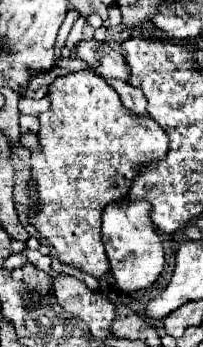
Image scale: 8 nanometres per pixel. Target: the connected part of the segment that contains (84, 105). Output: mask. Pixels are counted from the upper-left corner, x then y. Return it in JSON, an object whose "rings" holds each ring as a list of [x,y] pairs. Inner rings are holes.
{"rings":[[[77,71],[77,73],[67,73],[65,77],[57,77],[55,83],[51,83],[51,87],[49,87],[49,101],[51,101],[49,111],[45,111],[45,113],[39,115],[39,125],[41,125],[41,129],[39,129],[37,137],[39,137],[41,151],[39,151],[39,153],[37,153],[37,151],[31,153],[31,167],[29,167],[31,177],[29,177],[27,189],[29,189],[29,193],[33,193],[33,205],[29,207],[29,221],[39,229],[39,233],[43,235],[43,239],[47,239],[47,241],[51,243],[51,247],[55,249],[55,253],[57,253],[57,257],[59,257],[61,263],[71,265],[71,267],[77,267],[77,269],[83,269],[85,273],[89,273],[89,275],[101,279],[101,277],[109,271],[109,261],[107,261],[105,247],[103,247],[103,241],[101,241],[101,213],[103,213],[103,207],[107,207],[109,203],[115,203],[115,201],[117,201],[117,203],[123,201],[123,199],[127,197],[127,191],[129,191],[129,187],[131,187],[131,183],[133,183],[137,171],[139,171],[141,167],[149,165],[151,161],[163,159],[163,155],[167,153],[167,145],[169,145],[169,143],[167,143],[167,135],[165,135],[165,131],[163,131],[161,127],[157,127],[157,123],[153,123],[153,119],[149,119],[149,117],[139,117],[139,115],[135,115],[133,111],[129,111],[129,109],[121,103],[121,97],[117,95],[117,91],[111,89],[111,87],[107,85],[105,79],[97,77],[97,75],[91,73],[91,71]]]}

